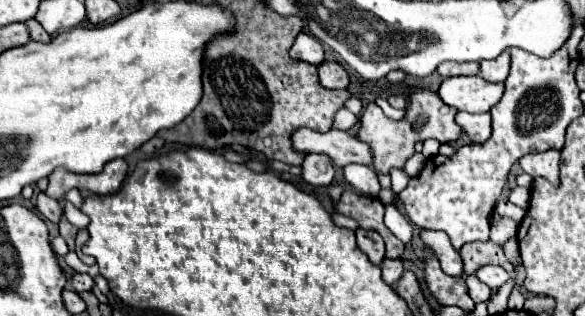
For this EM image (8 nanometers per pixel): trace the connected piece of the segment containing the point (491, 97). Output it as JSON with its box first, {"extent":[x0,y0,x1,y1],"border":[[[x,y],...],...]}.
{"extent":[441,75,503,113],"border":[[[479,75],[473,77],[449,77],[441,83],[441,99],[467,113],[487,113],[503,95],[503,83],[485,81]]]}

